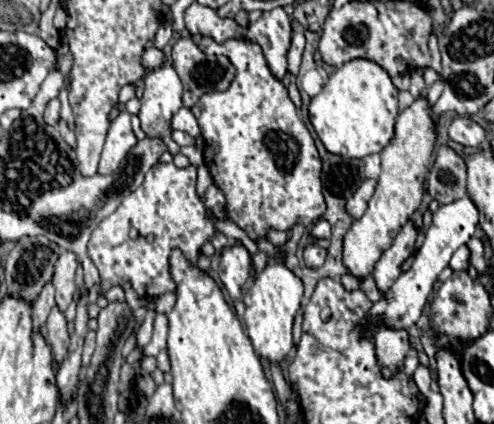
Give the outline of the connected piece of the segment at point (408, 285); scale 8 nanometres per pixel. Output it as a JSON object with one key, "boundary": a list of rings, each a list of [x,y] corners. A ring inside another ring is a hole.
{"boundary":[[[464,197],[464,199],[458,199],[450,205],[440,205],[438,211],[432,215],[432,223],[426,231],[426,239],[418,251],[418,255],[414,257],[412,265],[408,271],[404,271],[396,281],[394,285],[372,305],[372,309],[368,311],[368,317],[364,317],[360,321],[362,327],[366,327],[366,337],[374,335],[374,329],[376,327],[392,327],[392,329],[410,329],[418,319],[420,315],[424,313],[426,309],[426,303],[432,295],[432,287],[438,279],[438,275],[442,273],[442,269],[448,265],[452,253],[468,243],[468,239],[474,235],[476,231],[476,225],[478,225],[478,209],[476,205]]]}

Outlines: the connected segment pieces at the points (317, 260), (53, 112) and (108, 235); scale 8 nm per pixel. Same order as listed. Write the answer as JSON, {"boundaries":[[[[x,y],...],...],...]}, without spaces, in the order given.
{"boundaries":[[[[308,245],[304,249],[304,263],[306,267],[320,267],[326,259],[326,249],[318,247],[318,245]]],[[[52,99],[52,101],[46,105],[44,119],[46,119],[46,123],[48,123],[48,125],[56,125],[58,115],[60,115],[60,101],[58,101],[58,99]]],[[[156,163],[146,173],[144,183],[132,191],[90,237],[88,257],[100,271],[100,295],[124,283],[130,283],[142,299],[174,291],[176,285],[168,265],[170,251],[178,247],[190,263],[196,263],[202,243],[210,241],[216,233],[212,221],[206,219],[206,209],[218,219],[226,219],[226,199],[216,185],[212,185],[202,199],[196,195],[196,167],[178,169],[174,163]]]]}

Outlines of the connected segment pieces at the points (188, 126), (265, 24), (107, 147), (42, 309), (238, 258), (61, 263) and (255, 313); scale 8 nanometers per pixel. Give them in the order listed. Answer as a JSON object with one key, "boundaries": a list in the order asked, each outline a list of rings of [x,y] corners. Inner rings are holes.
{"boundaries":[[[[182,107],[174,119],[172,119],[172,129],[180,129],[180,131],[188,131],[192,137],[196,137],[196,149],[202,149],[204,147],[204,139],[200,135],[200,127],[198,127],[198,121],[196,117],[192,115],[190,109]]],[[[284,9],[264,11],[256,23],[250,23],[246,29],[246,39],[260,45],[266,57],[266,63],[276,79],[286,75],[286,53],[290,47],[290,19]]],[[[120,111],[120,115],[112,121],[112,125],[108,129],[100,165],[98,165],[98,173],[100,175],[114,173],[118,169],[120,161],[126,157],[126,153],[136,145],[136,141],[138,139],[134,137],[132,125],[130,125],[130,113]]],[[[48,281],[48,285],[44,285],[42,293],[36,297],[34,301],[34,311],[32,311],[32,319],[36,329],[42,329],[46,323],[46,317],[50,313],[50,309],[54,307],[54,289],[52,289],[52,281]]],[[[230,247],[222,251],[220,261],[220,279],[232,301],[238,301],[242,295],[242,285],[250,277],[250,253],[246,247]]],[[[64,251],[56,265],[54,265],[54,287],[56,287],[56,305],[60,311],[66,311],[66,307],[72,303],[72,297],[76,293],[74,283],[74,271],[76,271],[76,253]]],[[[272,261],[258,273],[256,283],[246,295],[246,333],[258,357],[266,359],[268,363],[282,363],[292,347],[292,321],[300,307],[302,291],[302,281],[288,267]]]]}

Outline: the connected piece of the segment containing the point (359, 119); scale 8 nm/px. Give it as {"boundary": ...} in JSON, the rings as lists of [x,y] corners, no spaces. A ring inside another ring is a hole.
{"boundary":[[[352,59],[328,77],[322,91],[312,97],[308,113],[318,139],[330,153],[362,159],[380,153],[394,137],[398,89],[378,63],[370,59]]]}

